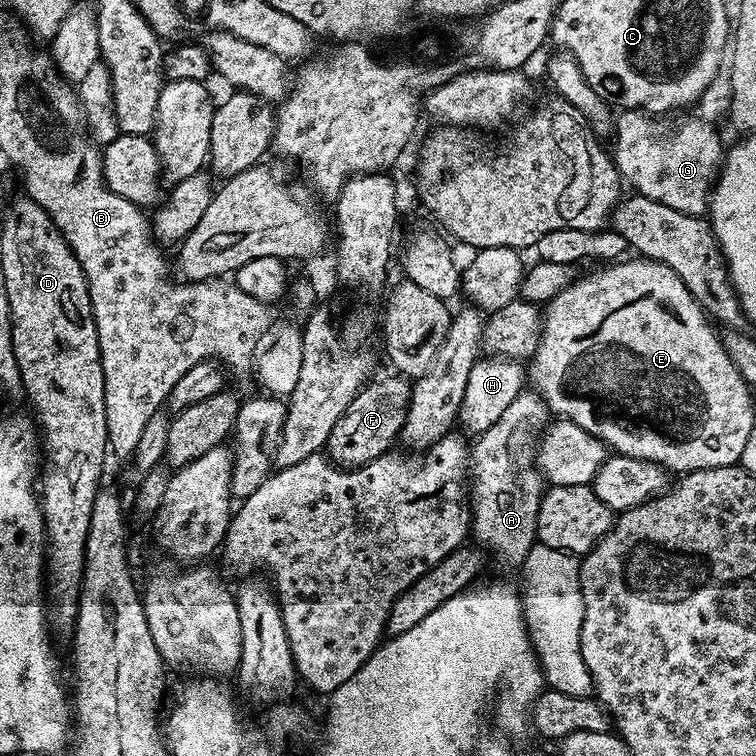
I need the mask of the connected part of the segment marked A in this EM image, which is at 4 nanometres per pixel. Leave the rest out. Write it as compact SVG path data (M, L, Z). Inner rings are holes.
M525 390L518 394L518 398L514 398L514 402L510 402L510 407L504 411L502 418L498 418L498 422L494 422L494 426L490 426L490 430L475 437L476 445L473 443L470 448L470 532L474 540L476 536L475 543L481 549L489 553L492 551L508 564L523 565L533 544L537 543L538 506L546 491L546 481L534 463L534 441L549 420L550 413L544 405L544 399L535 391Z

